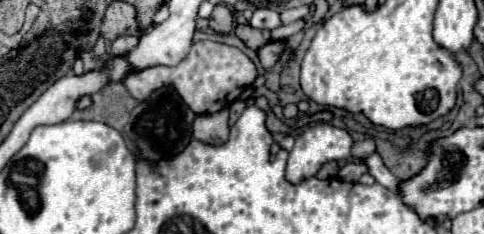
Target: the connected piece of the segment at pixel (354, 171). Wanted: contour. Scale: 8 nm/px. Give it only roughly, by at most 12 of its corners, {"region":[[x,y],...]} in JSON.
{"region":[[347,162],[339,170],[345,182],[357,182],[367,172],[365,162]]}

